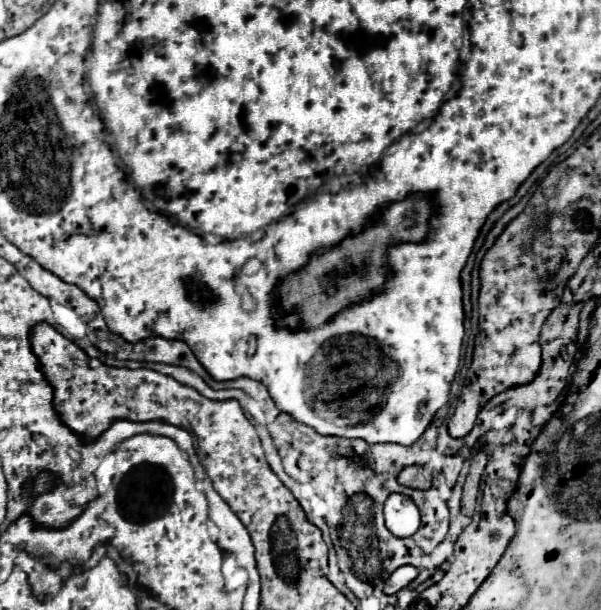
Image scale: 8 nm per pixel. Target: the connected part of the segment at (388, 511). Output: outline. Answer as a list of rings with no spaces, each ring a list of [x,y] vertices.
[[[392,493],[384,503],[386,527],[396,537],[410,537],[420,527],[420,511],[406,495]]]

